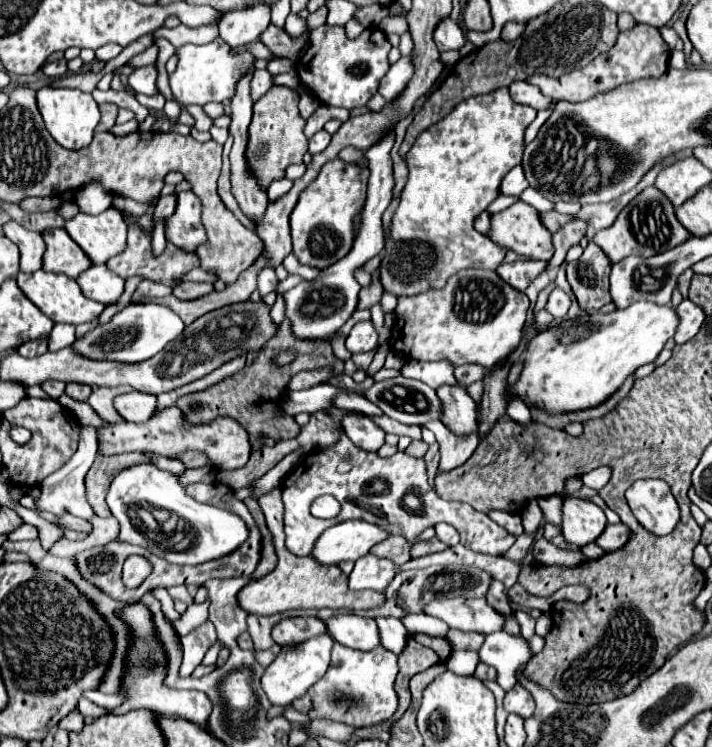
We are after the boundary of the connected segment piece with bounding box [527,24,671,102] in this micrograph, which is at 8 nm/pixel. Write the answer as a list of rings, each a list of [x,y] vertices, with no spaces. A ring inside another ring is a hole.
[[[635,24],[631,30],[621,32],[619,38],[617,38],[617,44],[609,52],[597,56],[589,66],[585,66],[581,70],[573,70],[571,74],[563,74],[561,78],[549,78],[549,76],[543,76],[543,74],[539,76],[537,74],[533,78],[527,78],[527,82],[539,86],[541,92],[545,96],[553,98],[555,102],[559,102],[559,100],[583,102],[597,92],[611,90],[611,88],[615,88],[619,84],[625,84],[625,82],[633,82],[633,80],[639,80],[639,78],[659,78],[659,76],[663,76],[669,68],[669,64],[667,64],[669,54],[671,54],[671,48],[661,38],[659,28],[647,26],[647,24]]]

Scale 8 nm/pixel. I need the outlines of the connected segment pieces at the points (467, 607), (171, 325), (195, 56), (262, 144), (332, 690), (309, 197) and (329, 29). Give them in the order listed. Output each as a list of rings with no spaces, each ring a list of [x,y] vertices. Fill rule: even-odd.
[[[453,598],[443,602],[431,602],[425,606],[425,614],[437,616],[449,624],[449,628],[457,628],[463,632],[479,632],[491,634],[503,630],[503,614],[499,614],[493,606],[487,604],[485,598],[467,600]]]
[[[139,302],[125,306],[111,318],[109,324],[93,328],[83,338],[75,340],[73,348],[91,360],[117,360],[135,364],[159,354],[169,342],[179,338],[183,330],[185,322],[175,312],[171,312],[171,308],[155,302]]]
[[[221,38],[209,44],[185,44],[177,48],[179,64],[177,64],[177,70],[169,76],[169,86],[179,106],[191,106],[191,104],[203,106],[207,102],[223,102],[235,94],[235,80],[239,76],[239,70],[250,68],[254,65],[256,58],[251,54],[233,56],[229,50],[231,48]]]
[[[271,86],[269,94],[263,94],[253,104],[253,122],[249,126],[249,144],[247,144],[247,162],[249,168],[257,174],[259,182],[267,188],[271,180],[283,178],[285,168],[289,164],[303,162],[303,154],[307,152],[307,138],[303,134],[305,120],[297,110],[297,96],[283,86]]]
[[[335,644],[331,652],[331,664],[325,676],[319,682],[315,682],[303,698],[295,700],[293,708],[307,714],[309,718],[337,720],[357,728],[373,726],[389,720],[397,710],[395,678],[397,678],[397,656],[387,648],[377,646],[371,652],[359,652]]]
[[[335,158],[327,162],[319,176],[301,192],[291,214],[293,254],[301,264],[323,270],[349,254],[355,240],[355,218],[367,200],[367,176],[369,170],[363,164]]]
[[[323,24],[319,28],[309,30],[309,48],[299,58],[297,74],[301,84],[327,106],[341,108],[365,106],[369,98],[377,92],[381,78],[389,70],[387,60],[389,50],[391,42],[375,26],[365,28],[357,38],[351,40],[345,32],[345,26]]]

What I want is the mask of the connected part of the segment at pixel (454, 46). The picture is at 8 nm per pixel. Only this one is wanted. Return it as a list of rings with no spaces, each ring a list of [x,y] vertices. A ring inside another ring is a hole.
[[[449,18],[443,20],[437,30],[435,30],[435,44],[439,48],[439,52],[447,52],[447,50],[461,50],[465,46],[465,34],[461,30],[459,24],[451,22]]]

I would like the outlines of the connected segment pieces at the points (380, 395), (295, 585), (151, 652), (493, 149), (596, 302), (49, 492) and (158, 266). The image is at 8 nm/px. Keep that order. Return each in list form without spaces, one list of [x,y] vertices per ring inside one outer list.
[[[395,376],[383,382],[375,382],[371,388],[359,392],[363,398],[367,398],[369,402],[377,404],[381,408],[381,412],[397,422],[403,424],[415,424],[415,426],[423,426],[429,420],[439,420],[439,410],[443,410],[443,406],[439,406],[439,396],[435,390],[431,390],[431,386],[419,382],[419,380],[411,380],[405,376]]]
[[[275,488],[273,492],[265,494],[259,498],[259,506],[265,514],[267,528],[271,530],[273,544],[277,550],[277,566],[267,578],[251,578],[247,586],[243,586],[237,594],[239,606],[257,616],[271,616],[277,612],[285,612],[291,608],[347,608],[347,610],[369,610],[369,608],[379,608],[385,604],[385,594],[373,592],[373,590],[361,590],[361,592],[351,592],[347,588],[347,576],[341,574],[337,566],[321,566],[317,564],[311,556],[295,556],[285,548],[285,534],[283,534],[283,502],[281,502],[281,490]]]
[[[137,602],[137,604],[131,604],[131,606],[117,610],[117,616],[129,628],[129,648],[127,648],[127,656],[125,656],[125,674],[123,674],[121,690],[119,690],[119,694],[123,696],[123,702],[115,708],[103,708],[103,706],[97,706],[93,702],[79,702],[77,710],[83,716],[99,718],[99,716],[105,716],[111,712],[125,714],[125,712],[135,710],[135,708],[149,708],[149,710],[157,710],[163,716],[181,716],[185,720],[191,720],[191,722],[205,726],[207,716],[211,712],[209,698],[197,690],[175,690],[175,688],[169,688],[165,684],[169,658],[167,658],[167,652],[165,652],[159,636],[157,636],[153,614],[151,614],[149,606]]]
[[[493,90],[491,94],[481,94],[467,98],[451,110],[435,126],[423,130],[409,150],[405,162],[409,168],[409,180],[401,192],[401,204],[391,218],[389,236],[385,238],[383,260],[379,266],[379,280],[385,292],[393,296],[415,296],[425,290],[437,290],[447,284],[447,278],[463,268],[483,268],[495,270],[505,252],[503,246],[491,242],[485,234],[473,228],[475,218],[487,210],[487,206],[501,196],[501,182],[505,174],[521,164],[521,154],[525,148],[525,130],[535,120],[537,110],[511,100],[509,90]]]
[[[589,242],[579,262],[577,260],[567,262],[565,272],[567,272],[567,282],[583,312],[599,310],[601,306],[611,302],[609,296],[611,264],[595,242]]]
[[[79,424],[79,448],[77,448],[77,452],[73,454],[73,458],[63,468],[59,468],[57,472],[53,472],[49,478],[45,478],[41,482],[41,498],[35,502],[35,506],[39,510],[53,512],[57,516],[63,516],[67,512],[67,514],[73,514],[73,516],[89,520],[93,516],[93,510],[85,500],[83,478],[85,478],[87,470],[91,468],[91,464],[95,460],[95,454],[97,454],[97,428]]]
[[[125,214],[125,224],[129,228],[129,246],[125,248],[125,252],[121,252],[119,256],[111,258],[107,262],[107,268],[111,272],[115,272],[117,276],[121,276],[123,280],[131,278],[131,276],[141,276],[149,282],[157,282],[157,284],[167,284],[167,286],[175,286],[181,282],[181,278],[199,266],[199,258],[195,252],[185,252],[179,250],[177,246],[171,246],[171,242],[165,242],[165,250],[161,256],[153,256],[153,248],[151,248],[151,232],[147,232],[143,226],[139,226],[137,222],[133,222],[131,214]]]

